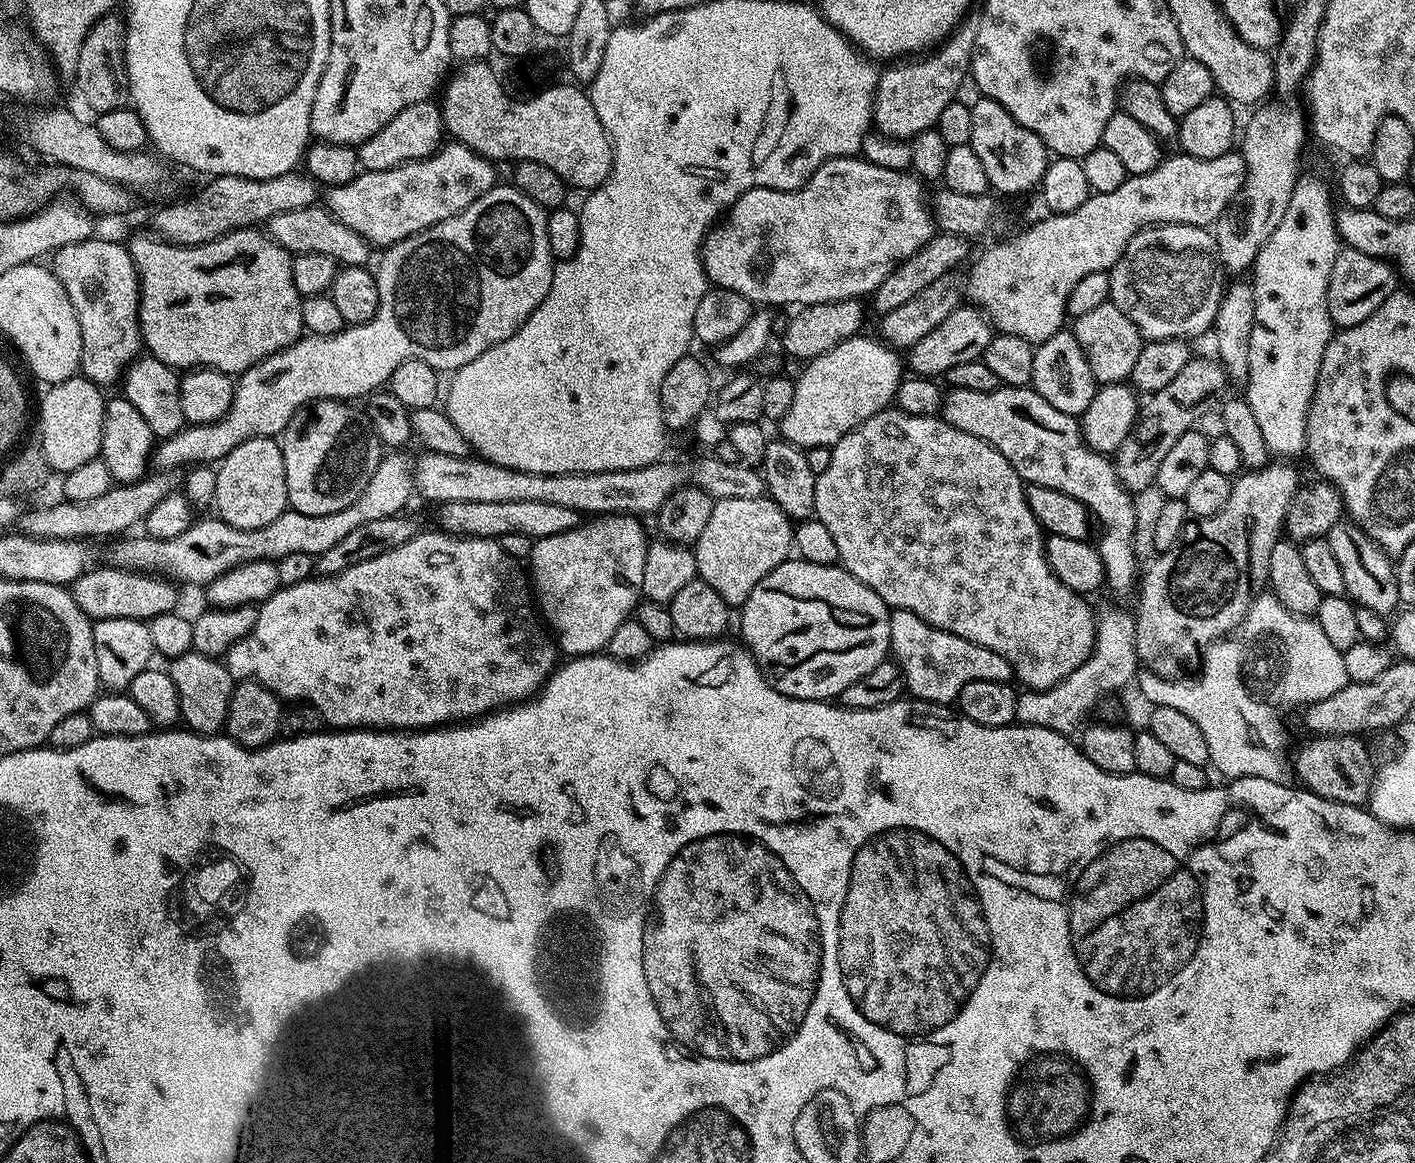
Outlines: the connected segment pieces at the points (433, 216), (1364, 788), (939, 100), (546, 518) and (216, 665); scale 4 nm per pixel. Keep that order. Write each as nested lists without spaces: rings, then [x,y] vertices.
[[[448,142],[433,156],[427,156],[424,160],[412,160],[409,164],[400,164],[390,170],[361,171],[360,175],[355,176],[350,182],[327,189],[326,207],[343,224],[350,226],[350,230],[354,230],[354,234],[362,237],[368,245],[376,247],[377,244],[377,249],[383,250],[438,222],[446,222],[446,218],[454,218],[454,214],[466,210],[470,202],[482,198],[482,194],[497,187],[496,168],[497,165],[493,161],[487,160],[485,156],[479,156],[466,145]]]
[[[1313,735],[1294,752],[1292,764],[1297,780],[1309,792],[1343,804],[1363,805],[1372,793],[1373,777],[1360,776],[1360,768],[1368,764],[1368,752],[1359,735]]]
[[[965,19],[960,27],[935,50],[929,51],[919,58],[908,58],[903,62],[896,62],[885,67],[888,69],[880,72],[880,80],[876,83],[876,102],[872,105],[872,122],[875,131],[879,135],[893,140],[911,141],[913,136],[935,128],[938,118],[942,118],[942,110],[946,110],[946,106],[950,106],[950,102],[961,95],[960,87],[963,86],[964,80],[966,84],[969,79],[974,38],[977,34],[976,20]]]
[[[450,502],[439,511],[439,527],[443,531],[454,536],[481,536],[487,540],[502,534],[526,534],[535,542],[577,528],[582,522],[581,513],[551,502]]]
[[[193,650],[171,657],[167,661],[166,670],[170,678],[174,678],[174,690],[178,690],[180,720],[188,723],[185,725],[201,736],[219,733],[228,722],[228,707],[234,683],[232,675],[228,673],[227,663]]]

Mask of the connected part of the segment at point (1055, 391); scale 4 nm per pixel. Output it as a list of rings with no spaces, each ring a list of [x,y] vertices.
[[[1075,331],[1056,332],[1035,345],[1035,349],[1031,387],[1035,388],[1036,393],[1042,398],[1046,398],[1046,402],[1050,402],[1054,410],[1062,410],[1062,414],[1067,416],[1083,416],[1086,406],[1090,406],[1094,398],[1098,385],[1090,370],[1090,362],[1086,360],[1086,354],[1078,344]]]

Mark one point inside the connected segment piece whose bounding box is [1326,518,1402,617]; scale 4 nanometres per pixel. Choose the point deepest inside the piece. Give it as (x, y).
(1369, 572)

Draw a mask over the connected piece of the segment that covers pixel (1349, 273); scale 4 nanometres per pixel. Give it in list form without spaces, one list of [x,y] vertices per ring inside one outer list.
[[[1341,247],[1334,258],[1334,266],[1330,270],[1330,282],[1326,290],[1326,306],[1330,310],[1330,318],[1337,329],[1358,326],[1358,322],[1366,322],[1392,292],[1397,291],[1398,273],[1387,259],[1362,254],[1362,250]]]

